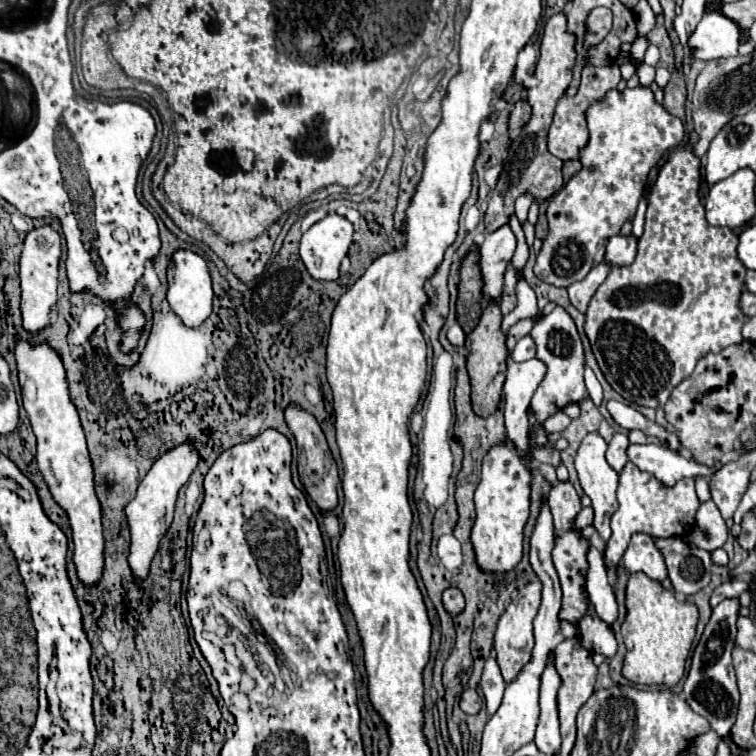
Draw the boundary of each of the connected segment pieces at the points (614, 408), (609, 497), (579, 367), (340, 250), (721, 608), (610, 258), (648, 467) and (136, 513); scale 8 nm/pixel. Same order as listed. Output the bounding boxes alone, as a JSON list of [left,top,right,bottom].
[[606,399,680,449],[576,433,618,541],[530,307,588,423],[300,213,352,279],[684,599,740,737],[604,235,636,267],[626,443,714,485],[126,439,200,581]]

